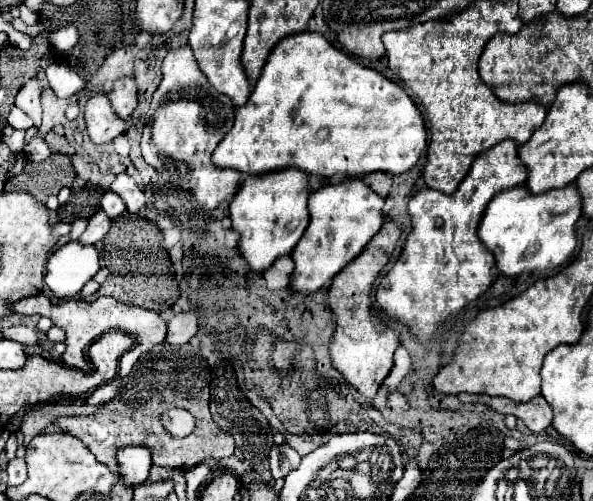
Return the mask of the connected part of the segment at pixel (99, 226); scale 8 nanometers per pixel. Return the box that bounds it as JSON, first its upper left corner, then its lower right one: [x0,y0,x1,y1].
[77,211,109,245]

